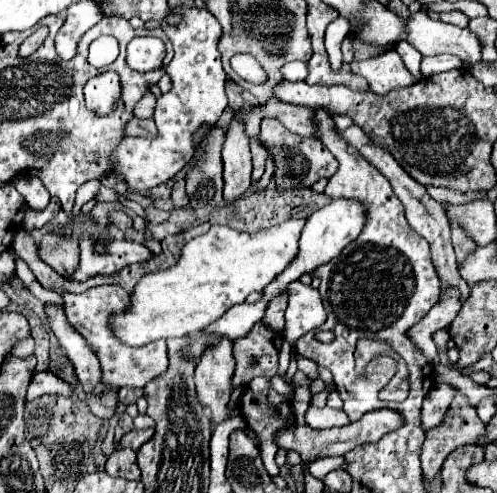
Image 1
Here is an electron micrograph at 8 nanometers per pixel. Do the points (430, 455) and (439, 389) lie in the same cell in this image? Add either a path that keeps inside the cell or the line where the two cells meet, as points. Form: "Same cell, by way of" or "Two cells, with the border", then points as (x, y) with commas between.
Two cells, with the border (426, 432), (441, 424), (443, 417), (447, 414), (451, 401), (453, 401), (458, 392)

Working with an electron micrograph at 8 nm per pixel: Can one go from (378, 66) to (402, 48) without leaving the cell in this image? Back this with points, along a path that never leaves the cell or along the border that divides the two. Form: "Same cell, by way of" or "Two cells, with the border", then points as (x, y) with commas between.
Two cells, with the border (394, 50), (399, 53), (405, 67), (411, 72), (411, 75), (414, 77), (414, 83)

